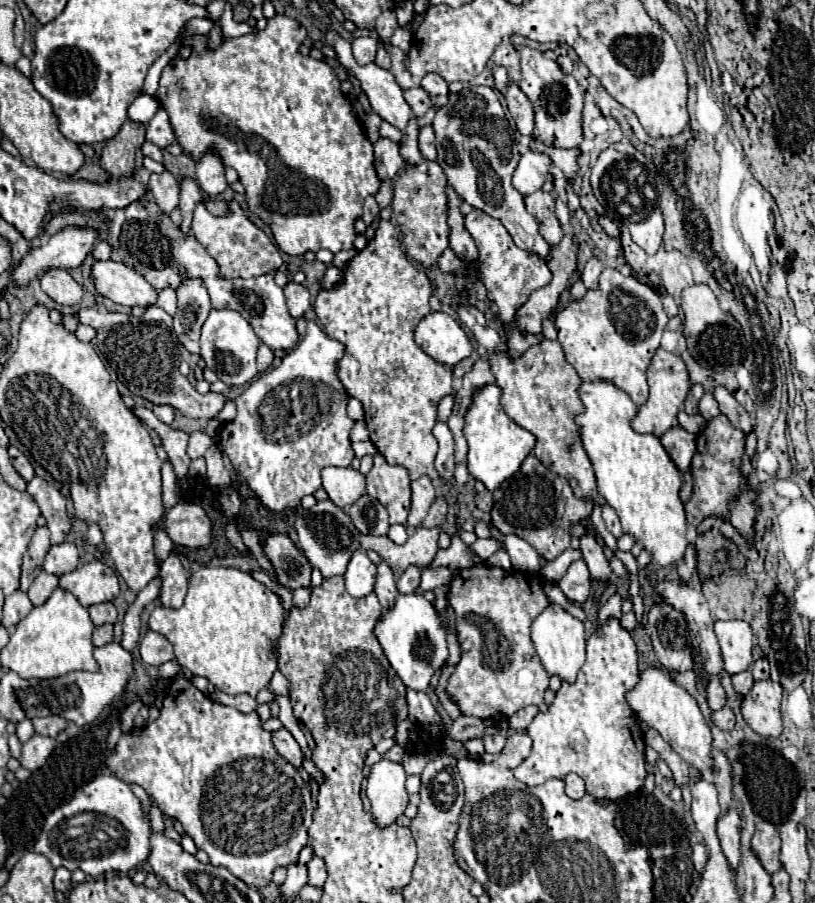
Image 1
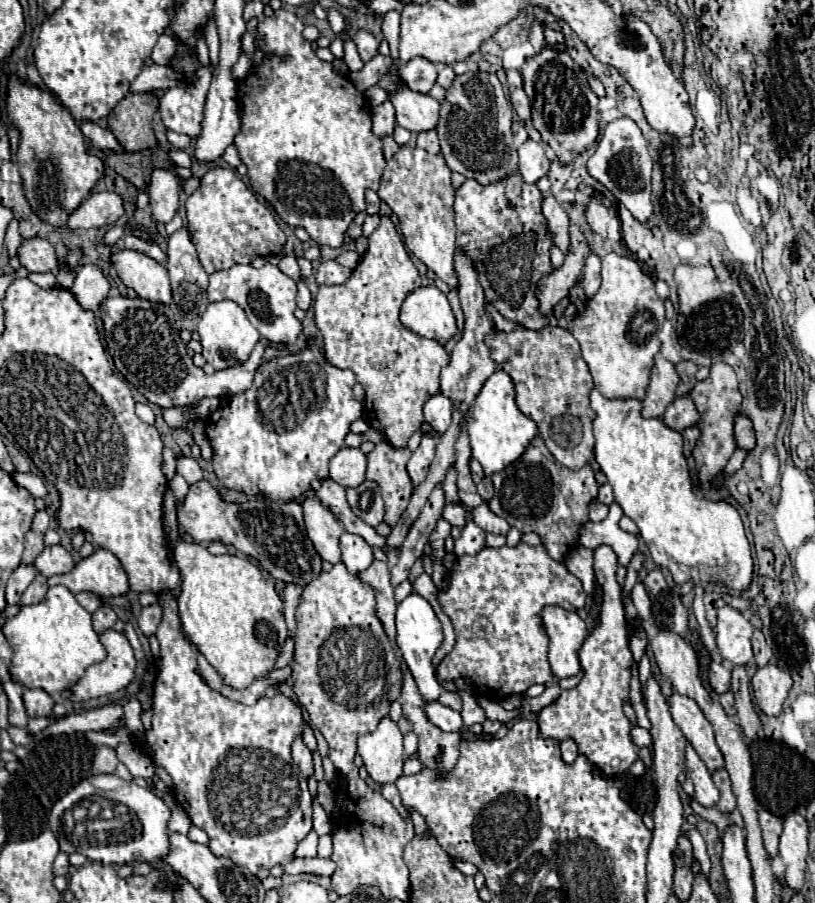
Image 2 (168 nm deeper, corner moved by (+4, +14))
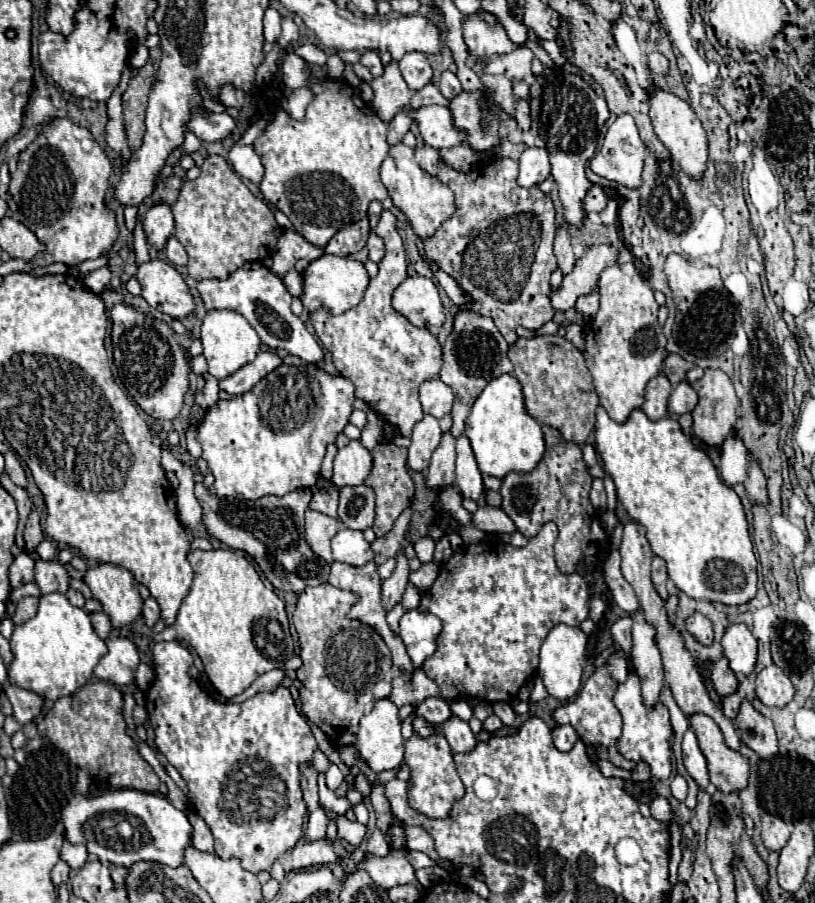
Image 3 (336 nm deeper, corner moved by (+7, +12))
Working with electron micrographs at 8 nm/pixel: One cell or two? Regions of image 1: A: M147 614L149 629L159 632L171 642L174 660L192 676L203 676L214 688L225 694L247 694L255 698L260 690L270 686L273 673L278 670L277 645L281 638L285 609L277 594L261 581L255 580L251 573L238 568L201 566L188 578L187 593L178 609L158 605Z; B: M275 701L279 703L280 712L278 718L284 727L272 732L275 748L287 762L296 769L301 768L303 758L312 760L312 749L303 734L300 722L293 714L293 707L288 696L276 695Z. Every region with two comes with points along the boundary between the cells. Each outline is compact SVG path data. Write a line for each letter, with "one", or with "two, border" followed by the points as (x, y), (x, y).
A: one
B: two, border (283, 727), (292, 735), (304, 756)

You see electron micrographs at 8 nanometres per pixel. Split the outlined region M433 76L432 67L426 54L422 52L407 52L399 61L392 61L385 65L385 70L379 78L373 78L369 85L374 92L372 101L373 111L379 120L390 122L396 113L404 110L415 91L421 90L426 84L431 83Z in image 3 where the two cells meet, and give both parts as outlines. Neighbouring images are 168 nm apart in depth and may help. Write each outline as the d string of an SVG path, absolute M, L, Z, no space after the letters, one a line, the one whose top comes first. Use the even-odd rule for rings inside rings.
M407 52L397 64L404 81L412 91L421 90L426 84L431 83L433 70L426 54Z
M397 61L385 65L381 76L373 78L369 85L374 92L373 111L378 119L385 123L390 122L396 113L403 111L412 95L415 94L415 91L412 91L404 81Z

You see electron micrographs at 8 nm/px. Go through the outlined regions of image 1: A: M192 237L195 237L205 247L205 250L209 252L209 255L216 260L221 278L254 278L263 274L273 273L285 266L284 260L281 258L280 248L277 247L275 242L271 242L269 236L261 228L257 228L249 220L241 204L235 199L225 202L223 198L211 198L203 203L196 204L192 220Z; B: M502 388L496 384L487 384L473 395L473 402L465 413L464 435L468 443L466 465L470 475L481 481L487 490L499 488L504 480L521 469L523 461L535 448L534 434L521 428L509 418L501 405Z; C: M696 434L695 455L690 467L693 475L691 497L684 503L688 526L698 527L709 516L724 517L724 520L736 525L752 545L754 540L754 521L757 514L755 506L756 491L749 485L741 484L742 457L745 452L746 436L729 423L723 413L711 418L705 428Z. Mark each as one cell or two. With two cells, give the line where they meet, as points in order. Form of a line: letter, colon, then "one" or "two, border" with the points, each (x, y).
A: two, border (228, 202), (228, 209), (222, 215), (215, 215), (201, 203)
B: one
C: one

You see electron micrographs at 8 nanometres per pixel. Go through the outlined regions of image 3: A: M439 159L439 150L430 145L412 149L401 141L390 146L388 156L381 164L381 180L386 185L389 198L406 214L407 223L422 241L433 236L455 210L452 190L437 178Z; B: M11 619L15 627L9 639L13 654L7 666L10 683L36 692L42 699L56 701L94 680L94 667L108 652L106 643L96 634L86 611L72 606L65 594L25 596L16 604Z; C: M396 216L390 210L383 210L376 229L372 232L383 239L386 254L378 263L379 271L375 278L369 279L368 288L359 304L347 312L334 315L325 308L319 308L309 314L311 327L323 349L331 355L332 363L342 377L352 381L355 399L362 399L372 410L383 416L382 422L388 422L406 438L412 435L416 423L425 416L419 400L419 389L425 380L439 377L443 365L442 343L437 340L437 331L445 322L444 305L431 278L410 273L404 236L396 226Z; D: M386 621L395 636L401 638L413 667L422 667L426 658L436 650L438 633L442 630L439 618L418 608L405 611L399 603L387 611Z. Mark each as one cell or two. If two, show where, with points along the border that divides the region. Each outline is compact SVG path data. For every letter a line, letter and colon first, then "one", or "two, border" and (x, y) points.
A: two, border (415, 149), (415, 161), (425, 171), (436, 175)
B: two, border (39, 597), (35, 614), (22, 623), (15, 625)
C: two, border (410, 274), (393, 290), (390, 303), (412, 323), (419, 327), (425, 327), (435, 334)
D: two, border (405, 611), (398, 621), (399, 635)

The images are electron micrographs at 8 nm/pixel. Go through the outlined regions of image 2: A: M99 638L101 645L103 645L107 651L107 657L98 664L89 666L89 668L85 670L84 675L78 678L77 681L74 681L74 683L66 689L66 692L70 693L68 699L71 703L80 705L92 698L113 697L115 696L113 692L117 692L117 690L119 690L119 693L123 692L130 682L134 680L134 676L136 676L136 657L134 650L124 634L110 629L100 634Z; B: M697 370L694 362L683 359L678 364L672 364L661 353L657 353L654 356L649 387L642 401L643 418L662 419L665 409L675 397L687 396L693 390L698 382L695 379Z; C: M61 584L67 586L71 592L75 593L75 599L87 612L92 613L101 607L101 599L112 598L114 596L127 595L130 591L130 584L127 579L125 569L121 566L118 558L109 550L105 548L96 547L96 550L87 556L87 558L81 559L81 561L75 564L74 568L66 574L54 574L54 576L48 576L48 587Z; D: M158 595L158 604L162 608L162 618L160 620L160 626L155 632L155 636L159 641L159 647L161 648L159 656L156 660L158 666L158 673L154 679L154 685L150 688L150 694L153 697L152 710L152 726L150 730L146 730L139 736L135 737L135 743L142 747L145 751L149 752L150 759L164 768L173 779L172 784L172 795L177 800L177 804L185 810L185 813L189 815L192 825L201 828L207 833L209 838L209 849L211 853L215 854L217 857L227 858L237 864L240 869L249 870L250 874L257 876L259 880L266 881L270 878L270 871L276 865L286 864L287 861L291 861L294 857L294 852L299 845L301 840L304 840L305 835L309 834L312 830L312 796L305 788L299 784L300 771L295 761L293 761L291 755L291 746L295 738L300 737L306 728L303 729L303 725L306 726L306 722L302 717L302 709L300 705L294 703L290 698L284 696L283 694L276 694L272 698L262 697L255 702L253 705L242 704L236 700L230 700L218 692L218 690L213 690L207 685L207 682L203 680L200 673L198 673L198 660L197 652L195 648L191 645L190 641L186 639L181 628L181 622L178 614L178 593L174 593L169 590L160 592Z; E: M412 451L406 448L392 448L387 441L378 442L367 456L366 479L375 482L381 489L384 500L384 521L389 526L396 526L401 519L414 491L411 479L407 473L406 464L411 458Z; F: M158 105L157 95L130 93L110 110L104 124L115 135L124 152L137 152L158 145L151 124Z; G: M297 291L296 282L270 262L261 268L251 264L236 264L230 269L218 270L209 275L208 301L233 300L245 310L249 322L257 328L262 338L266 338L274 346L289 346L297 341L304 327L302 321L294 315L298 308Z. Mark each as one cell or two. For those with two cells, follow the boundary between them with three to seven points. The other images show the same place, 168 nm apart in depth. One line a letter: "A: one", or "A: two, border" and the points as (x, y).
A: one
B: two, border (676, 364), (674, 367), (679, 378), (675, 389), (676, 396)
C: two, border (75, 594), (86, 590), (93, 591), (102, 596)
D: one
E: one
F: one
G: one

